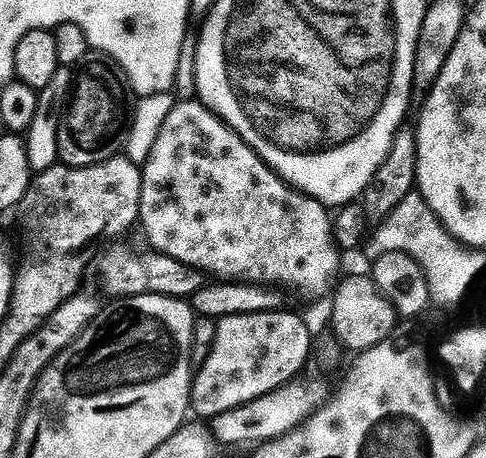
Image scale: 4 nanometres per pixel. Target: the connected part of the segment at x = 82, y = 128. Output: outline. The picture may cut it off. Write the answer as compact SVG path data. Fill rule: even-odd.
M107 54L86 55L85 60L75 68L69 101L65 114L61 116L58 160L67 167L90 167L122 154L129 141L129 130L133 128L134 110L135 96L129 89L127 73L123 73L123 69Z

